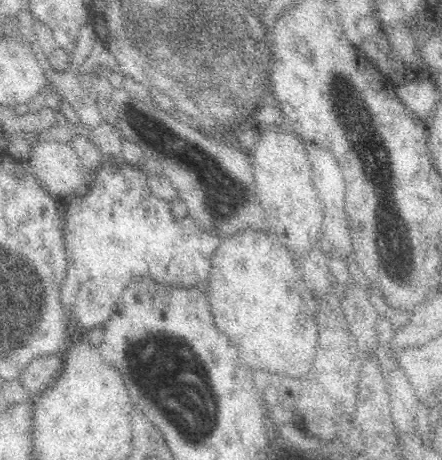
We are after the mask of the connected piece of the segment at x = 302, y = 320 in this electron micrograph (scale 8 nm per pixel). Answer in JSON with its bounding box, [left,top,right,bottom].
[203,228,316,378]

